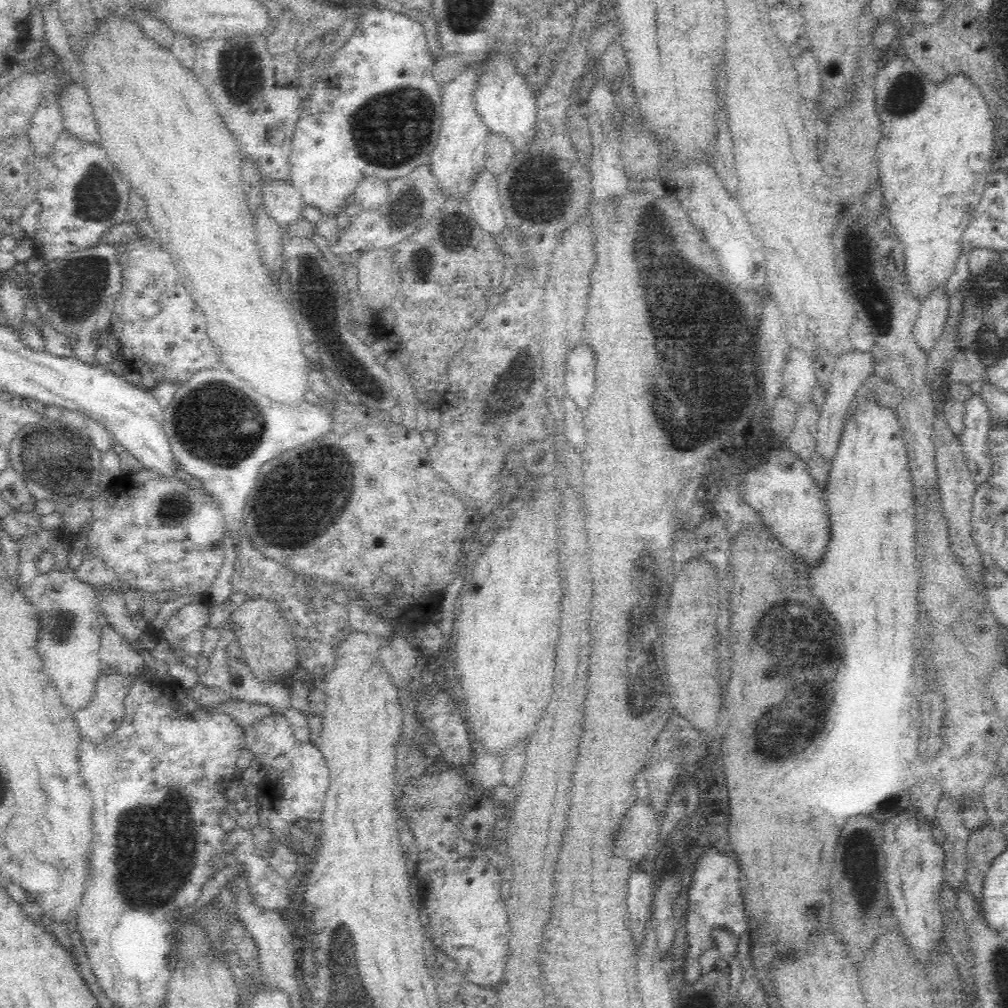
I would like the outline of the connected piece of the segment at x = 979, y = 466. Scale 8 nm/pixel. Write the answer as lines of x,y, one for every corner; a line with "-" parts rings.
972,386
967,388
963,399
960,404
964,408
965,427
961,445
975,482
983,481
990,470
987,434
991,429
991,416
983,394

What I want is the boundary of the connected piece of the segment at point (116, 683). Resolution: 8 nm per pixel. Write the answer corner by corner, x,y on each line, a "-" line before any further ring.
103,671
102,680
98,682
98,696
94,700
94,708
87,708
84,714
76,716
75,720
80,726
82,740
100,746
107,744
108,738
117,730
122,722
122,704
124,694
129,690
131,678
116,680
108,671

